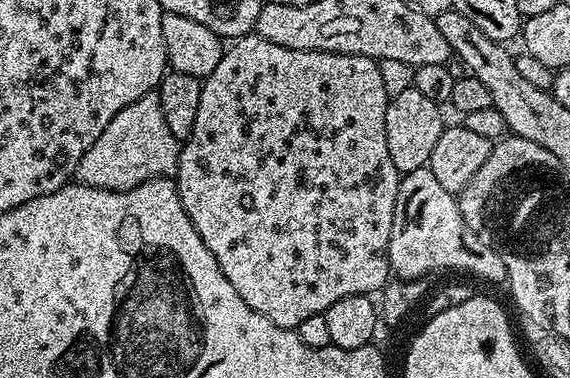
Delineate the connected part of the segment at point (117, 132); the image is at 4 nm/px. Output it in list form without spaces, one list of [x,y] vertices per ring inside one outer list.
[[[151,93],[140,97],[140,101],[132,101],[132,105],[120,109],[120,113],[108,121],[108,129],[104,129],[104,133],[96,137],[92,149],[80,157],[76,179],[96,189],[136,189],[136,185],[149,179],[173,176],[178,170],[179,150],[180,140],[172,137],[172,129],[168,129],[164,122],[157,94]]]

